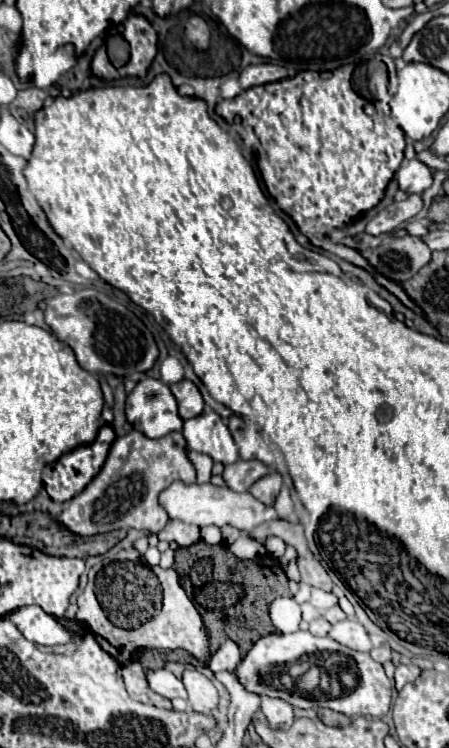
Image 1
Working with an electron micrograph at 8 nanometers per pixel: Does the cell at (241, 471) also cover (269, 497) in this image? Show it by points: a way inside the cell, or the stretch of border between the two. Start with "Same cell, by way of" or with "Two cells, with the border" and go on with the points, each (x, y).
Two cells, with the border (249, 491), (249, 489), (258, 480), (260, 480), (260, 478), (267, 476), (273, 469)

